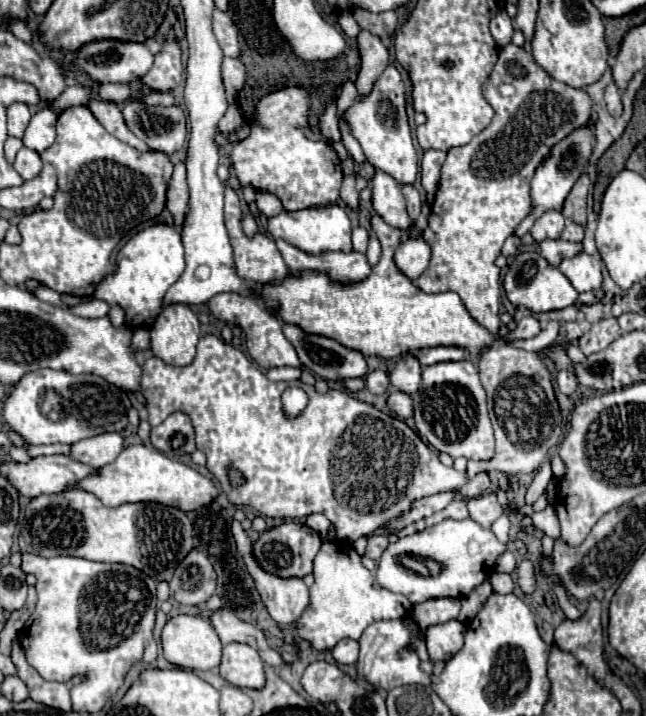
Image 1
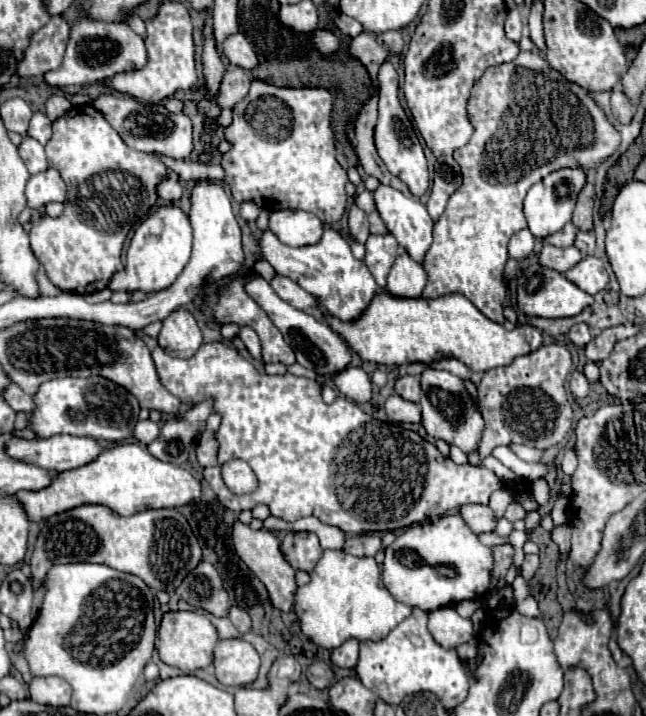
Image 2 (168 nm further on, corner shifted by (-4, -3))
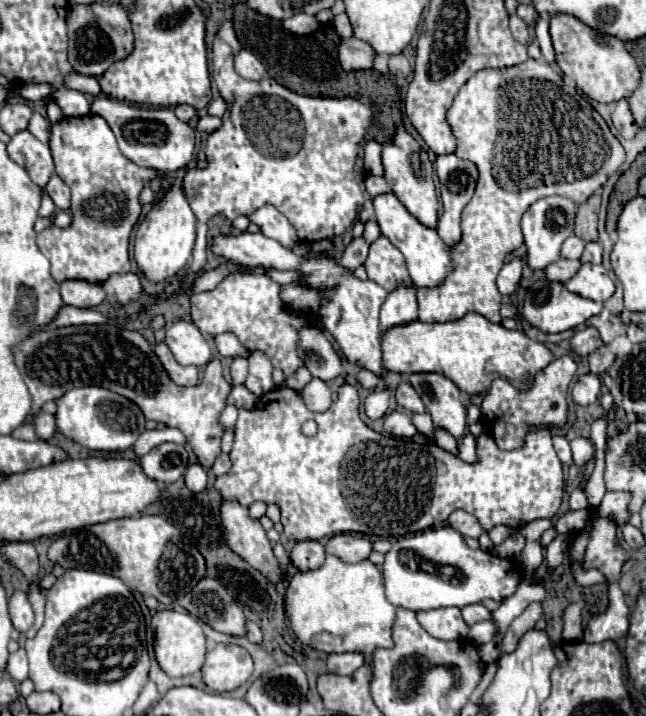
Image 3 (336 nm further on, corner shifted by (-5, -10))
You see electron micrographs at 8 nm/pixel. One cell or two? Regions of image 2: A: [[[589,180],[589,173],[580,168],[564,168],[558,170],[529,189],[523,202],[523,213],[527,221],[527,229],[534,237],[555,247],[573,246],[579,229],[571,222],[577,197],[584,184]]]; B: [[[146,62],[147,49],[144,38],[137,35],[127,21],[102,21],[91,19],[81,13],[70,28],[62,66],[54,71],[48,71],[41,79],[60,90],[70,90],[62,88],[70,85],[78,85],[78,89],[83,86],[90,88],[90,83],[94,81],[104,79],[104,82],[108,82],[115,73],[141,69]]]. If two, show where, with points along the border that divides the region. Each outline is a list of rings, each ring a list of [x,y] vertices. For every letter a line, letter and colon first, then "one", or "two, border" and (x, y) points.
A: two, border (570, 222), (568, 221), (559, 230), (543, 240)
B: one

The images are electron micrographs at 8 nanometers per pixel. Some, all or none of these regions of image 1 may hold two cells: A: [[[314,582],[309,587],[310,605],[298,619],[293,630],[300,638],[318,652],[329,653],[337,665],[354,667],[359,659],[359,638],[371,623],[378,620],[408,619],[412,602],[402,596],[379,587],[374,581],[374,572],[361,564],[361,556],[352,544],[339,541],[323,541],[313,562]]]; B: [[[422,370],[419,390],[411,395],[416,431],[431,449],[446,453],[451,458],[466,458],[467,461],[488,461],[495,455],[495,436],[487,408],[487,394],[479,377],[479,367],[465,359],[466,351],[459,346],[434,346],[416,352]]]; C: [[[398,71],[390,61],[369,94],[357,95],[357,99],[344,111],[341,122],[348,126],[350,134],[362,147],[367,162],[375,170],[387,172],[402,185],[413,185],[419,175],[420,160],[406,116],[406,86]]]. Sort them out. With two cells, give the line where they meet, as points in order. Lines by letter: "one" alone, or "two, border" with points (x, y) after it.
A: two, border (358, 641), (343, 638), (329, 653)
B: two, border (464, 358), (459, 357), (456, 360), (448, 358), (423, 367)
C: one

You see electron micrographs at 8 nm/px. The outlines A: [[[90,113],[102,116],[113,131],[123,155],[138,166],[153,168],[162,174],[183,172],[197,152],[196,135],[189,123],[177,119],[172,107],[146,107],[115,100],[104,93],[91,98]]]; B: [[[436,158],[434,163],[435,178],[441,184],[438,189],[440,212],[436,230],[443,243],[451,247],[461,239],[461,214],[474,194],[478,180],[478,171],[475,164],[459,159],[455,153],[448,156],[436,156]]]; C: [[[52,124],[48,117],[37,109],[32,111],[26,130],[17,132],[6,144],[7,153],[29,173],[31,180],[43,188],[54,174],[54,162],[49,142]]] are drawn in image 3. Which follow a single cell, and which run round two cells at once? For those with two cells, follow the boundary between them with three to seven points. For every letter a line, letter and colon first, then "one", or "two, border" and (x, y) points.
A: one
B: one
C: two, border (26, 130), (37, 138), (47, 144)

